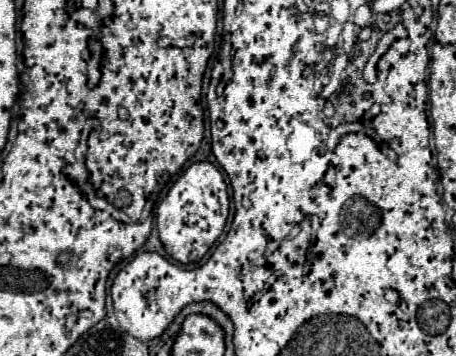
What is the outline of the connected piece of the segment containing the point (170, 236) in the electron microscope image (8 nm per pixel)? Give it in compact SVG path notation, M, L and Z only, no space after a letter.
M211 162L191 164L157 206L157 230L167 254L181 264L199 262L221 236L229 214L229 194L221 172Z

